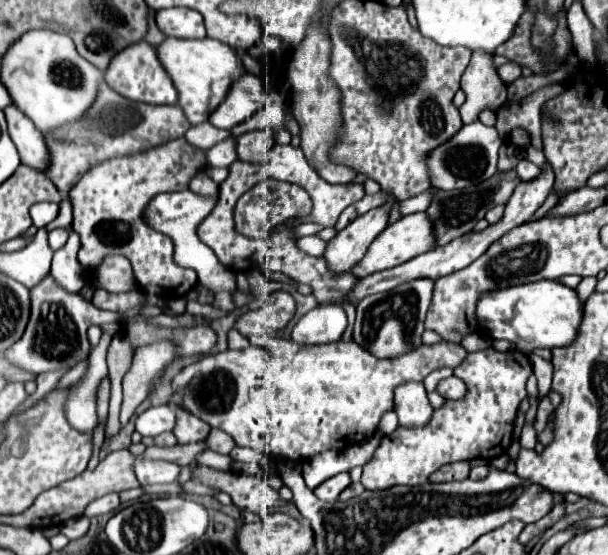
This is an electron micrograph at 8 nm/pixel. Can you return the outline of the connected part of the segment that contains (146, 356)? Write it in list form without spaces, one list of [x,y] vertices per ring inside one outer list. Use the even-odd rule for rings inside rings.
[[[168,340],[136,350],[132,366],[124,376],[124,400],[120,408],[120,426],[124,426],[132,418],[136,406],[148,396],[150,380],[162,370],[166,362],[172,360],[172,356],[174,356],[174,344]]]

